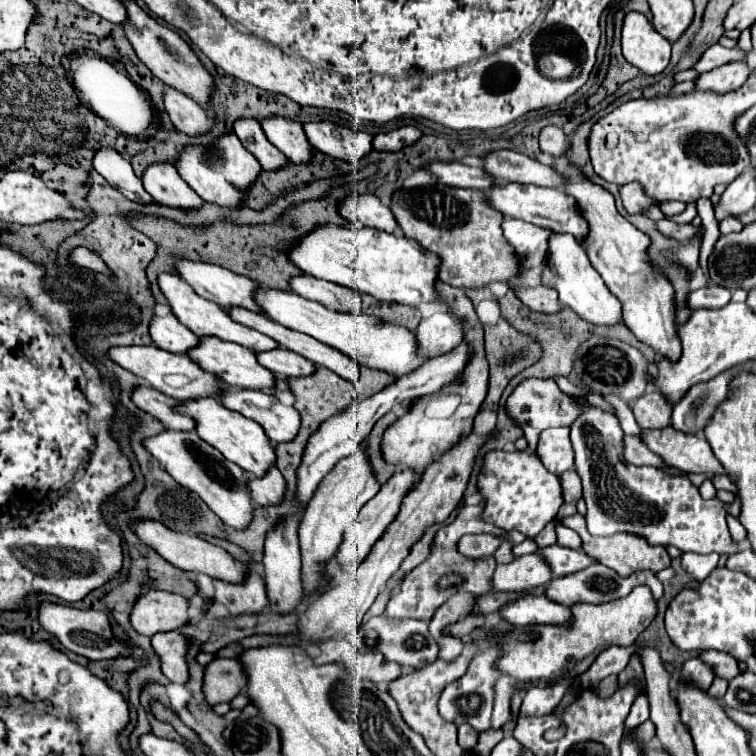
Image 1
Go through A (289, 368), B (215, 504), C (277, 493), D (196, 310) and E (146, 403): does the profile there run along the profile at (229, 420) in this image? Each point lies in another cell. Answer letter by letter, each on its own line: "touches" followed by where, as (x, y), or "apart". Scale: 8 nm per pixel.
A: apart
B: touches (221, 453)
C: touches (265, 473)
D: apart
E: touches (187, 414)

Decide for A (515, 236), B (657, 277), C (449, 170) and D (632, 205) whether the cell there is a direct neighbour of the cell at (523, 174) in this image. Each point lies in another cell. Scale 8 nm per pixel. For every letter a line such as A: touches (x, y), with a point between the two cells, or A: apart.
A: apart
B: touches (561, 174)
C: touches (490, 174)
D: apart

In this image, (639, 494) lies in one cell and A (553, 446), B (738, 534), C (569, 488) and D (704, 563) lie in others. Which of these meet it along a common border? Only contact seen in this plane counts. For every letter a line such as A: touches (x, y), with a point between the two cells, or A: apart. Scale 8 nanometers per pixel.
A: touches (572, 447)
B: touches (730, 533)
C: touches (580, 483)
D: touches (701, 553)

